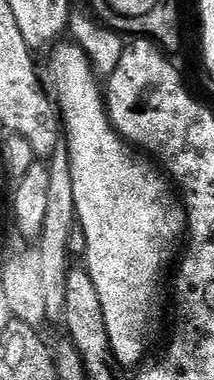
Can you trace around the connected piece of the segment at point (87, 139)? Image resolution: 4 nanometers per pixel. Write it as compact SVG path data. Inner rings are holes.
M60 42L51 49L52 76L58 88L58 112L64 115L66 151L73 171L74 200L78 228L84 231L88 243L86 269L97 288L105 310L108 332L113 341L132 340L132 344L115 345L114 356L120 360L140 360L144 356L144 335L152 328L152 319L160 308L160 283L164 271L176 252L176 243L183 241L188 227L186 209L173 185L160 177L161 169L147 155L135 156L133 149L113 127L106 107L106 96L102 84L96 81L97 69L87 53L76 42Z

